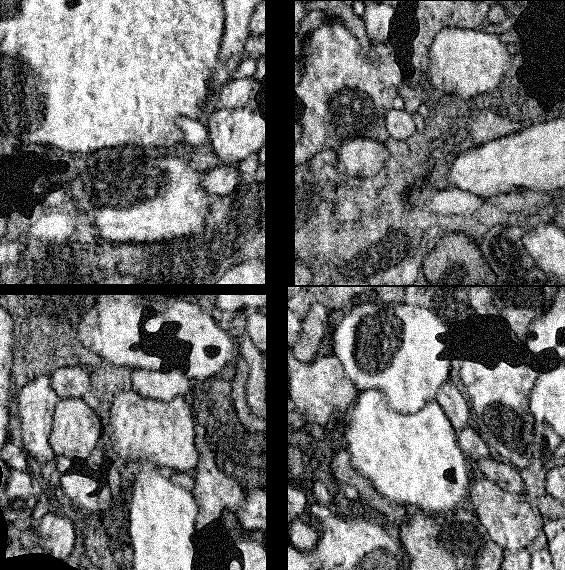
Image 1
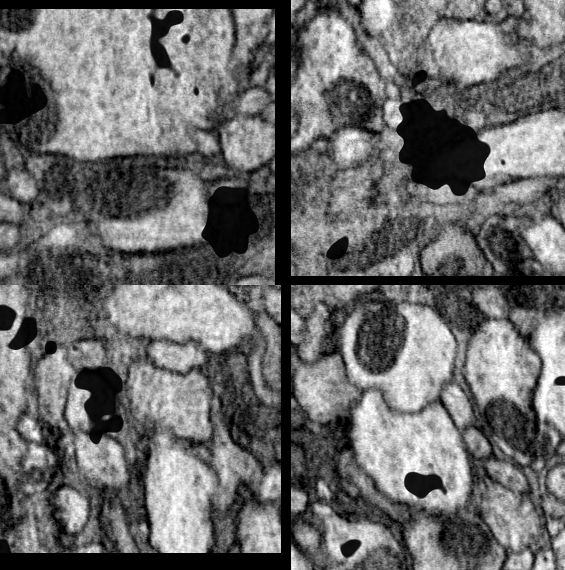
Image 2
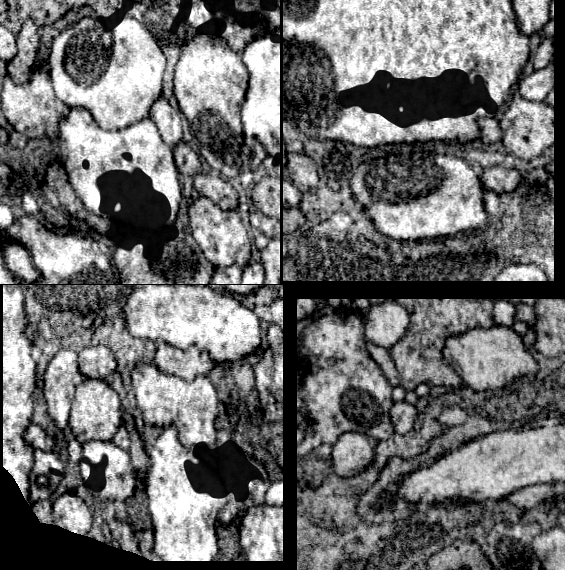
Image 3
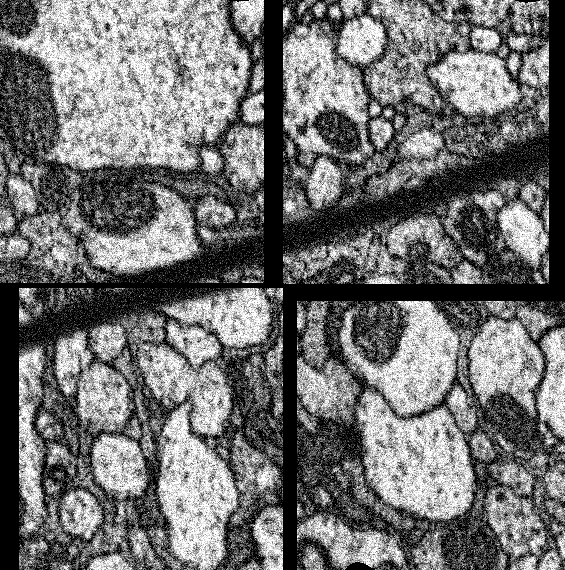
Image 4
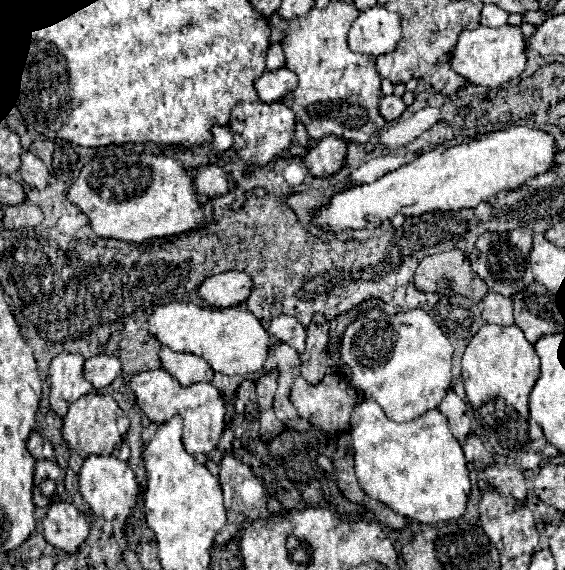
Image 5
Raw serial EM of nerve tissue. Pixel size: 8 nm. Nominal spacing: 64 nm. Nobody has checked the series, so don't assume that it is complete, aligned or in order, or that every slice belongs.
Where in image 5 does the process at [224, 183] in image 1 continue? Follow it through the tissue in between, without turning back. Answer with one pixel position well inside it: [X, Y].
[210, 180]

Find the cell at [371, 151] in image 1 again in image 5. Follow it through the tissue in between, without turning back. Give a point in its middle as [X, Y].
[324, 160]

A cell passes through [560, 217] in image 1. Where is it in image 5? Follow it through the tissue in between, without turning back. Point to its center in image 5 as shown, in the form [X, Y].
[562, 237]

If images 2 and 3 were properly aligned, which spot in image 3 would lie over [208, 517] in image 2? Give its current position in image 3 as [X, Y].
[212, 525]

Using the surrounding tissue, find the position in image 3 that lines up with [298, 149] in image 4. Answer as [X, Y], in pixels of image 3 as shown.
[320, 424]

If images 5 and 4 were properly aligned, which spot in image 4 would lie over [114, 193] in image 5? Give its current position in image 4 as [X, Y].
[105, 221]

